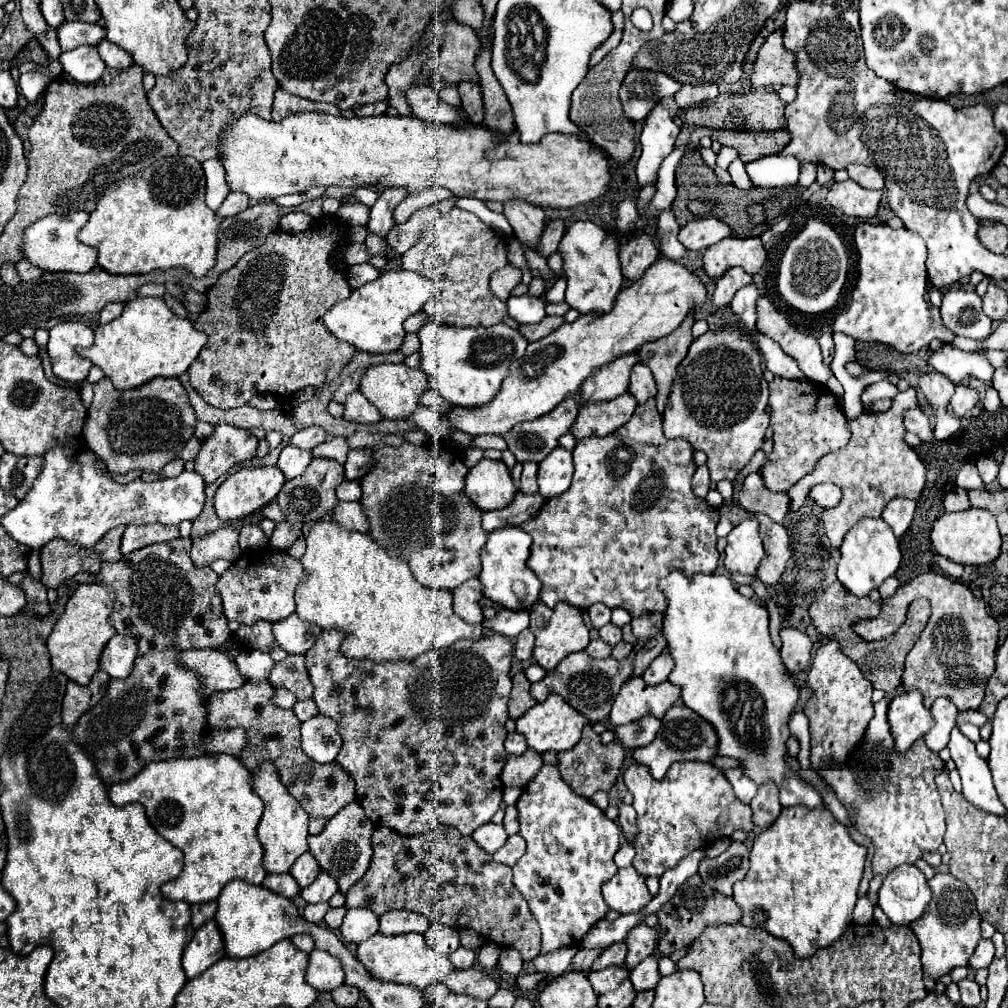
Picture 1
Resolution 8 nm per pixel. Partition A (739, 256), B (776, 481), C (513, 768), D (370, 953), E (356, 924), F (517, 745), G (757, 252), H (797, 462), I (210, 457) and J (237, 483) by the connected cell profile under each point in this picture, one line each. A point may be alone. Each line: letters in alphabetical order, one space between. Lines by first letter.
A G
B H
C
D
E
F
I
J

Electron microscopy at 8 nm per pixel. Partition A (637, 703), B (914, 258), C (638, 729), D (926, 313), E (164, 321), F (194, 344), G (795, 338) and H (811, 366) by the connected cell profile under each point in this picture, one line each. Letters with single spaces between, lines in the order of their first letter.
A
B D
C
E F
G H

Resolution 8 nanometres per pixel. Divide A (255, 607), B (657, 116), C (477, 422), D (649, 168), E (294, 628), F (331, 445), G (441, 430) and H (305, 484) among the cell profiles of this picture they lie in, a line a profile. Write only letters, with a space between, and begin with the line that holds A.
A
B D
C G
E
F
H

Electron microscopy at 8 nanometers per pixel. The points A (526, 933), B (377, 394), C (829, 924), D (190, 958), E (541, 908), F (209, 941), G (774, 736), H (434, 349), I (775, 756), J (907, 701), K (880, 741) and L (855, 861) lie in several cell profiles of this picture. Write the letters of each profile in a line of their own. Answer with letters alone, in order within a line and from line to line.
A
B
C L
D F
E
G I
H
J
K

